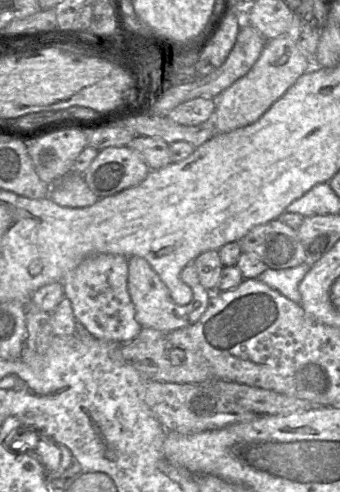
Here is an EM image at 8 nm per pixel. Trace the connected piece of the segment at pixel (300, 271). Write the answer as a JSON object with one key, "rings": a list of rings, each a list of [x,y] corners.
{"rings":[[[305,262],[294,268],[281,270],[268,268],[257,279],[277,290],[291,301],[300,304],[299,284],[310,270],[311,265]]]}

